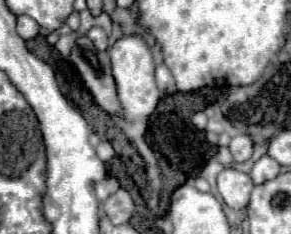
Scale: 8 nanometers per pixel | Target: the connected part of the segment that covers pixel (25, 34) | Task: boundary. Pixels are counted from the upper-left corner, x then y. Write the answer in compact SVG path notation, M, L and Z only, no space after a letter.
M18 16L18 34L24 38L24 40L32 40L36 38L40 32L40 26L36 20L32 20L30 16Z

